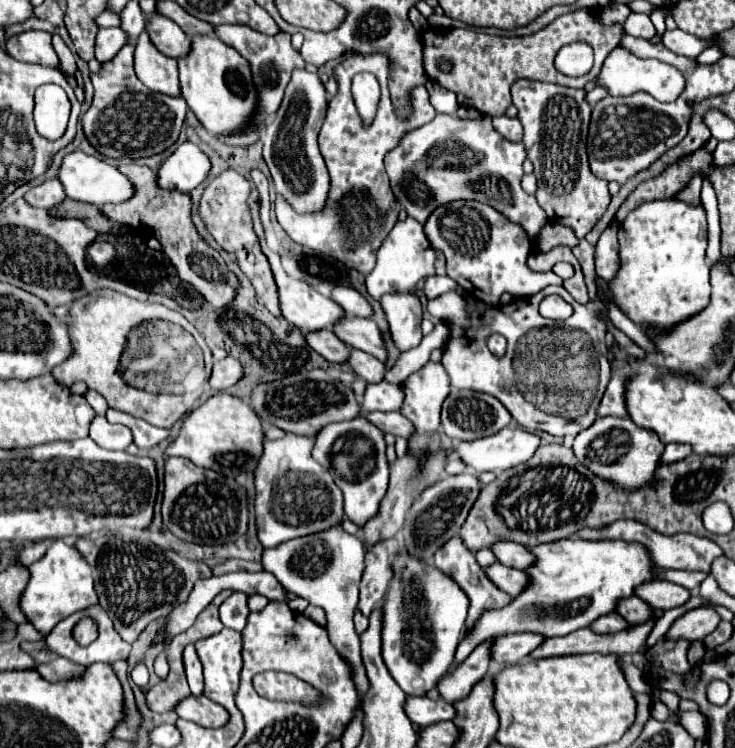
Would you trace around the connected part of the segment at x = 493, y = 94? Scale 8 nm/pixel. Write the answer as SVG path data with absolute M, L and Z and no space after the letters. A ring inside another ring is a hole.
M584 11L562 15L550 25L546 25L542 31L526 37L484 35L472 29L428 29L422 33L423 65L430 79L458 93L460 105L474 107L484 115L496 117L504 115L506 109L510 107L510 85L520 77L538 79L544 83L558 83L574 89L584 87L590 79L594 79L600 73L606 55L618 45L620 35L622 27L600 27L598 23L592 21L592 15ZM574 41L584 41L594 49L594 65L590 73L582 77L568 77L554 67L554 57L560 51L560 47ZM440 61L452 63L452 69L448 73L440 71L438 67Z

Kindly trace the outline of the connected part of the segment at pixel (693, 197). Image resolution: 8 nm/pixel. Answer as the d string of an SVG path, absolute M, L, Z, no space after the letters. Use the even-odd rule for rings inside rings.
M694 173L690 177L690 181L686 183L686 187L682 191L678 191L674 197L688 201L688 203L698 203L700 201L700 187L702 187L702 177L700 177L700 173Z

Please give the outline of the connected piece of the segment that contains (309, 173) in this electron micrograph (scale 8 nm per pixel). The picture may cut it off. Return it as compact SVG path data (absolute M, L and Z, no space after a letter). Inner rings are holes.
M294 69L282 105L268 121L262 139L264 161L272 173L276 191L284 199L288 199L288 203L292 203L292 207L300 213L320 211L330 189L328 171L316 143L318 131L326 115L326 107L328 107L328 97L318 73L308 73L306 69Z

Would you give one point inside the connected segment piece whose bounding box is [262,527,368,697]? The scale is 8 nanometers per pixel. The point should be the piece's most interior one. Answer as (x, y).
(325, 569)

